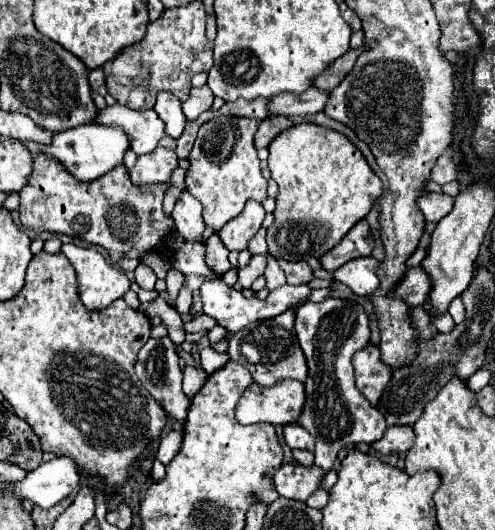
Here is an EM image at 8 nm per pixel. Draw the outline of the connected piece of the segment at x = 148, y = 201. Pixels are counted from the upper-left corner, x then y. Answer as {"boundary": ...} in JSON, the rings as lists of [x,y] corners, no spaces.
{"boundary":[[[37,155],[33,161],[33,173],[27,185],[21,189],[21,223],[33,233],[63,233],[75,239],[83,239],[107,249],[113,263],[125,271],[133,271],[139,257],[147,251],[161,249],[165,235],[173,229],[171,219],[163,213],[163,197],[169,183],[155,183],[135,187],[127,175],[125,165],[103,175],[95,183],[79,183],[71,177],[61,163],[49,155]]]}

